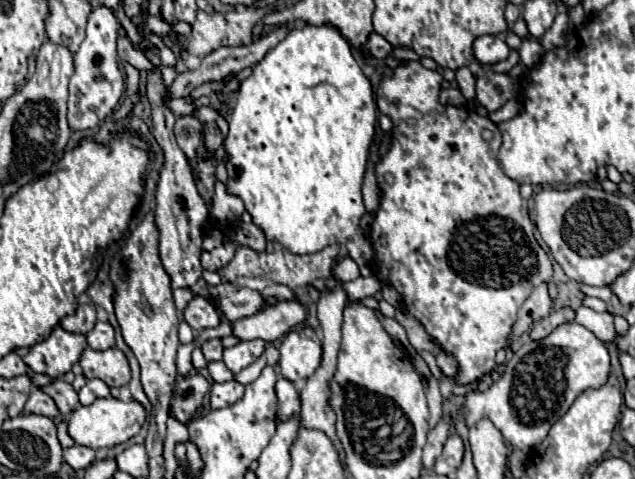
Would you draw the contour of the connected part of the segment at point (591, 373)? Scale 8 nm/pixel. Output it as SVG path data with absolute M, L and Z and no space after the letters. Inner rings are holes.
M576 322L560 324L542 340L524 342L508 362L504 376L492 382L488 390L466 392L466 422L472 426L480 418L488 418L512 448L528 452L548 436L552 424L586 388L604 386L608 374L610 356L604 342Z

